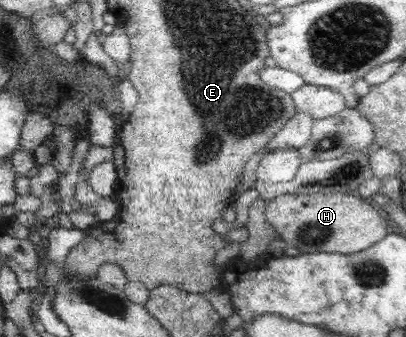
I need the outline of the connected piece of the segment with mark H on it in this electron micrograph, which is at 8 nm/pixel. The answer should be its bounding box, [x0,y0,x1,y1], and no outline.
[265,194,387,254]

